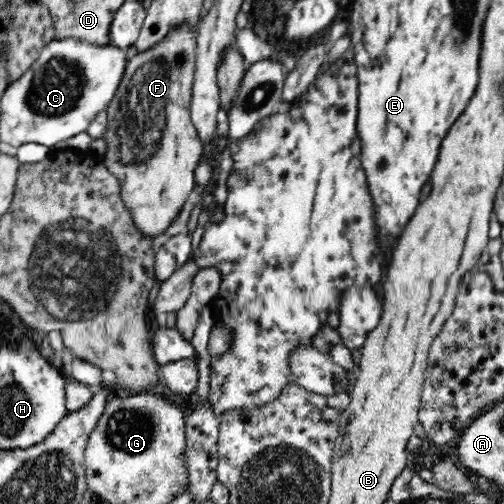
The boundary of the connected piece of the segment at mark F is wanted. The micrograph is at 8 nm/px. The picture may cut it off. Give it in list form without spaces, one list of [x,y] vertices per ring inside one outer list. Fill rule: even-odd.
[[[196,28],[174,29],[166,40],[156,48],[136,54],[126,63],[126,68],[112,100],[108,101],[104,153],[101,156],[104,167],[120,185],[120,198],[127,208],[136,231],[152,241],[155,248],[166,239],[167,231],[188,202],[191,192],[196,189],[196,172],[203,154],[203,141],[191,119],[193,74],[195,67]]]

